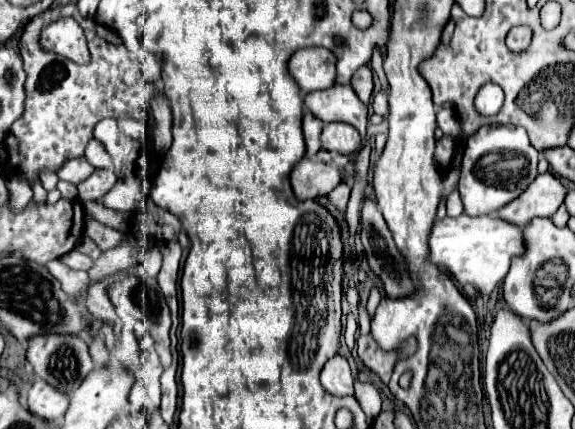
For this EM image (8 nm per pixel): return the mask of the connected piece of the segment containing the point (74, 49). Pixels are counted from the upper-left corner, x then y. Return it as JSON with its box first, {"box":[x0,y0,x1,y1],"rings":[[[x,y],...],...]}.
{"box":[40,17,90,65],"rings":[[[62,17],[44,27],[40,47],[44,51],[62,55],[76,65],[86,65],[90,61],[90,51],[82,27],[72,17]]]}

